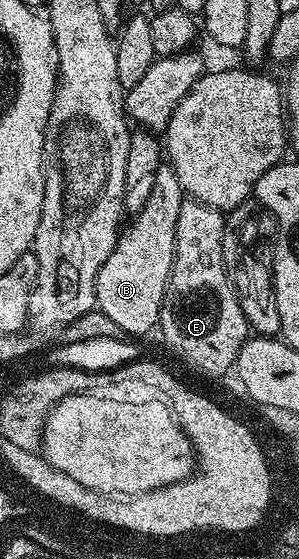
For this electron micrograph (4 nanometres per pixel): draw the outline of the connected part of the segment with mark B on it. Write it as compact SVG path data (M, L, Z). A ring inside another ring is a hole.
M164 163L156 171L156 183L152 183L148 201L138 213L133 214L134 226L119 232L114 250L96 275L97 308L119 327L124 327L128 335L146 333L158 325L166 284L170 282L176 251L176 219L180 219L183 200L176 171Z

